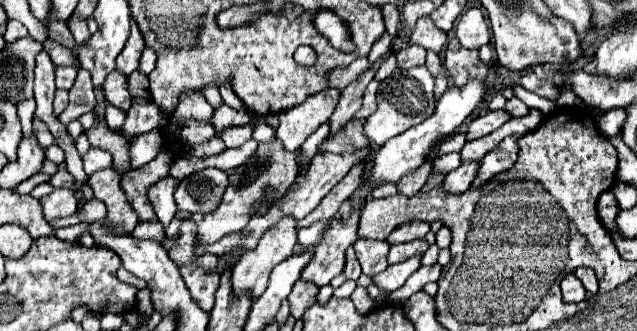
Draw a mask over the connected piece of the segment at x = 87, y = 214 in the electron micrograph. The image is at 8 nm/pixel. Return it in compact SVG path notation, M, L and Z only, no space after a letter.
M91 198L91 200L85 200L83 208L77 210L74 215L68 218L57 219L50 224L55 228L67 227L79 222L91 222L91 220L103 220L105 218L105 204Z

